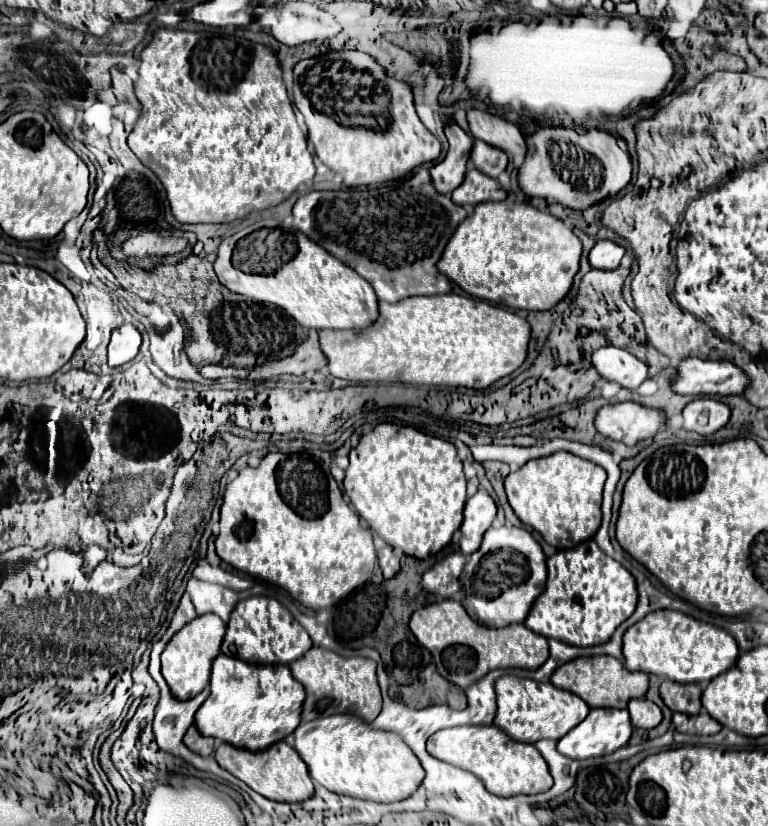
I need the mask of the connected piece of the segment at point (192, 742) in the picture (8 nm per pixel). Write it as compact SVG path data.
M195 725L189 727L189 731L185 733L185 739L183 741L185 741L185 745L191 751L195 751L197 755L203 755L203 757L209 757L213 753L213 749L215 749L215 739L199 735L199 731L197 731Z

